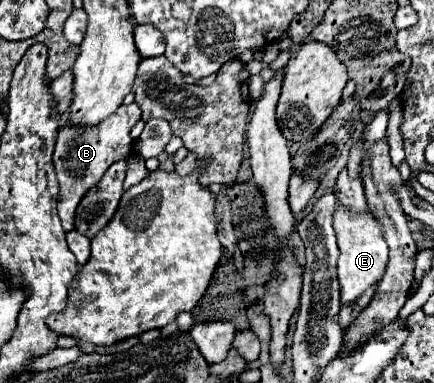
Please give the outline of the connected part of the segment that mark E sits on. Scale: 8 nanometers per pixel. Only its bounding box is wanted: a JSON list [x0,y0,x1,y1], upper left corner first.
[333,205,387,303]

